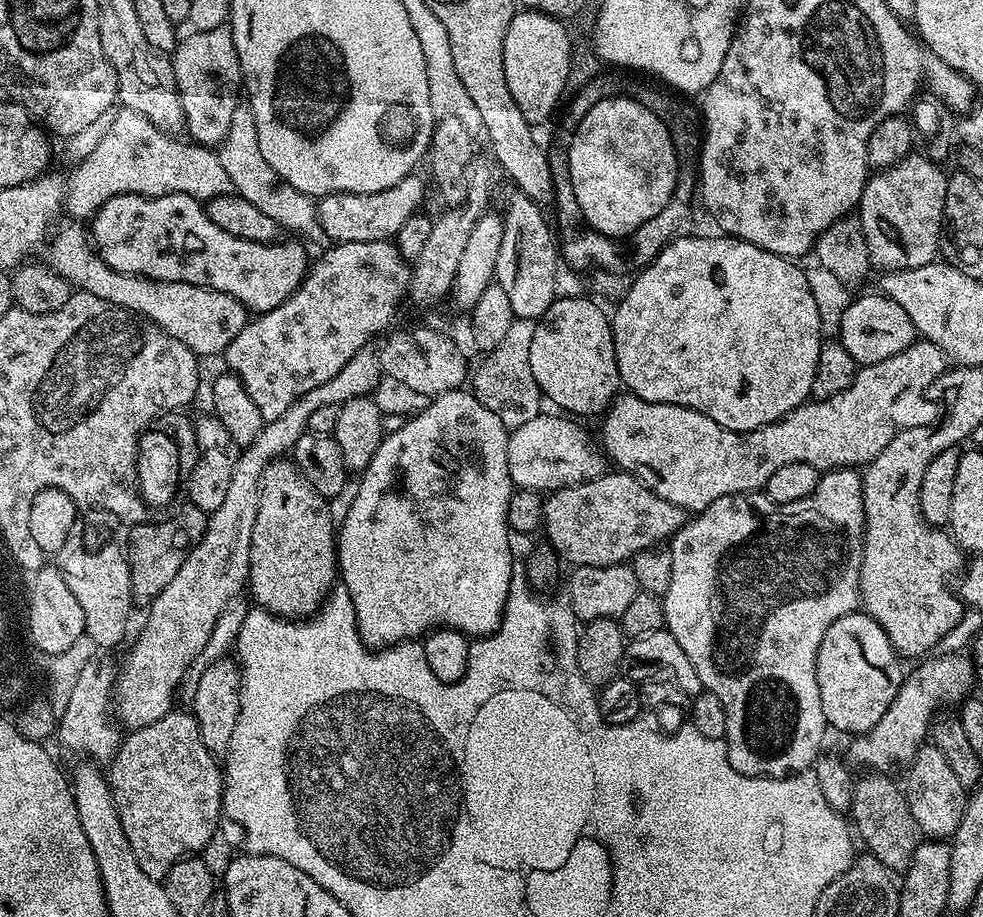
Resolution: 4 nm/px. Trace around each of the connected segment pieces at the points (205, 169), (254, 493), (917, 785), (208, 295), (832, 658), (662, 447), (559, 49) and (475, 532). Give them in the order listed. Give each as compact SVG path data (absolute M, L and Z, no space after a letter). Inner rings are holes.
M121 107L112 117L112 122L103 135L101 142L91 154L83 157L66 182L65 207L75 219L83 220L87 214L95 213L101 205L114 196L137 195L141 198L165 196L168 193L186 193L196 200L206 202L214 196L229 195L233 191L232 182L228 178L217 153L205 145L192 142L182 144L176 142L167 133L160 132L144 115L137 111Z
M368 346L361 348L330 382L299 396L290 410L282 414L282 418L267 421L258 438L254 438L254 442L241 451L234 466L230 487L226 489L226 499L222 501L222 506L218 506L218 510L207 517L208 524L206 520L200 539L185 555L178 574L170 578L170 586L166 586L166 590L162 590L162 594L151 601L149 608L152 609L140 632L140 641L129 654L124 673L121 676L119 673L118 691L114 696L114 716L125 729L150 726L150 722L158 722L158 718L173 711L172 699L176 696L176 687L183 682L188 668L190 672L195 665L218 618L235 601L232 599L240 591L245 591L264 471L273 460L291 453L298 438L307 429L310 414L314 414L318 406L341 405L347 400L375 393L377 386L382 383L382 361L370 349Z
M928 742L916 754L914 763L907 769L909 784L906 795L909 808L916 819L916 827L928 838L951 838L962 822L966 803L966 789L954 775L954 770L942 758L942 750ZM909 771L909 772L908 772Z
M72 222L56 236L48 248L47 263L62 278L68 280L73 289L89 296L102 298L116 308L124 308L133 316L149 320L170 338L182 342L197 357L219 357L230 346L238 334L250 323L250 313L244 305L230 294L213 288L203 288L182 282L149 280L146 276L134 276L130 272L116 272L94 251L93 241Z
M860 610L838 618L826 630L816 655L816 681L825 721L840 732L869 732L900 689L900 663L901 657L874 618Z
M920 338L890 358L877 364L863 365L846 390L825 400L805 402L773 424L763 424L761 428L749 432L735 432L718 426L714 418L693 408L683 408L677 404L649 404L640 396L624 394L607 409L603 417L602 448L607 459L611 463L613 460L619 471L635 474L647 488L666 498L666 502L677 504L685 510L693 508L693 513L699 514L723 496L752 494L763 489L770 474L774 474L774 470L782 470L782 466L790 466L790 462L806 462L821 470L860 466L874 459L904 428L935 425L938 420L937 405L927 395L934 381L945 371L946 357L941 348Z
M520 10L515 13L508 27L504 43L504 73L518 102L518 110L529 124L539 126L556 108L564 87L568 84L568 71L572 68L572 48L568 45L568 32L561 21L543 12Z
M468 390L443 392L429 403L426 410L417 416L405 419L397 432L389 432L378 446L370 466L365 468L359 477L360 489L352 500L352 509L344 516L344 525L338 528L338 576L343 587L350 594L356 629L364 637L365 645L372 650L383 650L393 644L415 641L423 637L429 629L456 628L469 638L491 636L500 626L504 618L504 608L508 598L498 598L500 580L512 580L512 544L508 541L510 529L508 525L508 504L514 493L514 485L508 473L508 438L510 432L475 395Z

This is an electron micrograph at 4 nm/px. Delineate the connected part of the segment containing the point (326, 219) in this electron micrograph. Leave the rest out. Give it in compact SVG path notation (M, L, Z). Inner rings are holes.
M413 174L381 192L357 192L326 196L319 201L319 227L332 242L374 242L392 240L411 216L417 215L424 204L424 184Z

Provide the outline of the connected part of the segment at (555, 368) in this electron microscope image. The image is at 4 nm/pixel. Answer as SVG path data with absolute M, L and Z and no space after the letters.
M568 296L565 300L553 300L536 324L534 342L530 342L530 370L541 393L547 399L549 396L558 407L565 408L560 410L577 417L588 416L591 412L603 413L622 388L609 317L604 317L595 299L587 299Z

